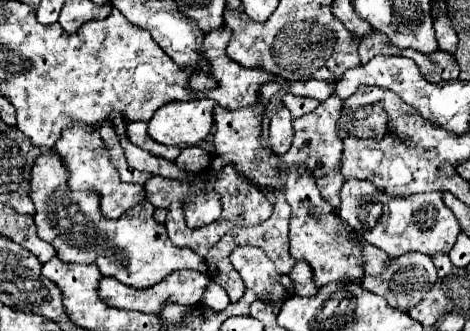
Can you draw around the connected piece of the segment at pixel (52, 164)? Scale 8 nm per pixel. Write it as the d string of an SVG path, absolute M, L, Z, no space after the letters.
M43 150L41 156L33 162L31 168L31 176L29 176L29 194L31 200L35 202L35 226L37 226L37 236L45 242L49 242L55 250L57 256L63 262L77 262L77 264L97 264L99 270L103 272L103 276L111 276L117 278L119 282L131 286L131 288L149 288L155 282L165 280L169 274L173 274L175 270L197 270L197 272L207 272L207 264L205 258L197 256L193 250L189 248L179 248L169 240L167 228L161 222L155 222L153 218L153 204L151 202L141 202L129 210L125 210L125 214L121 214L121 218L109 220L101 214L99 210L99 194L93 192L79 192L79 190L69 190L67 186L67 170L63 164L63 158L55 152L55 150Z

